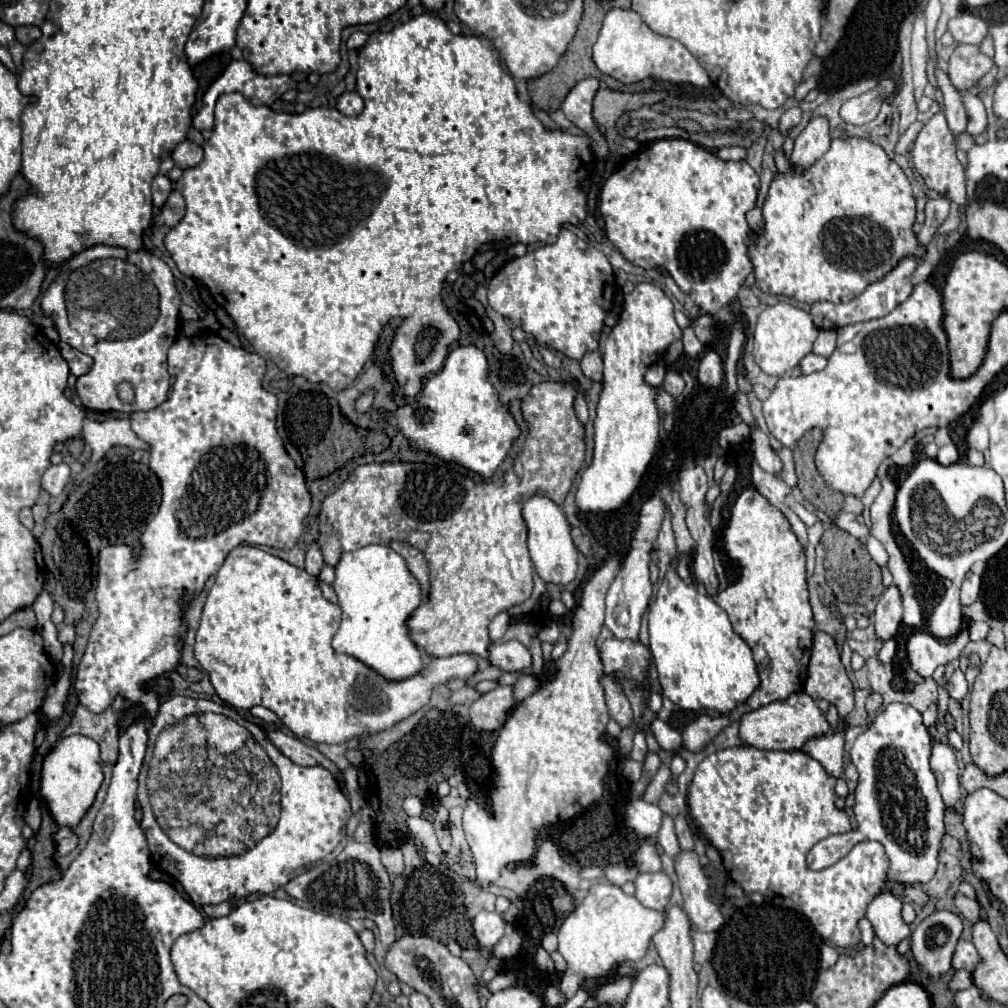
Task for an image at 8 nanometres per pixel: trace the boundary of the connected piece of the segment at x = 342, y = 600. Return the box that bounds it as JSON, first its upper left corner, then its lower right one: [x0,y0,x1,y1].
[332,544,422,682]

